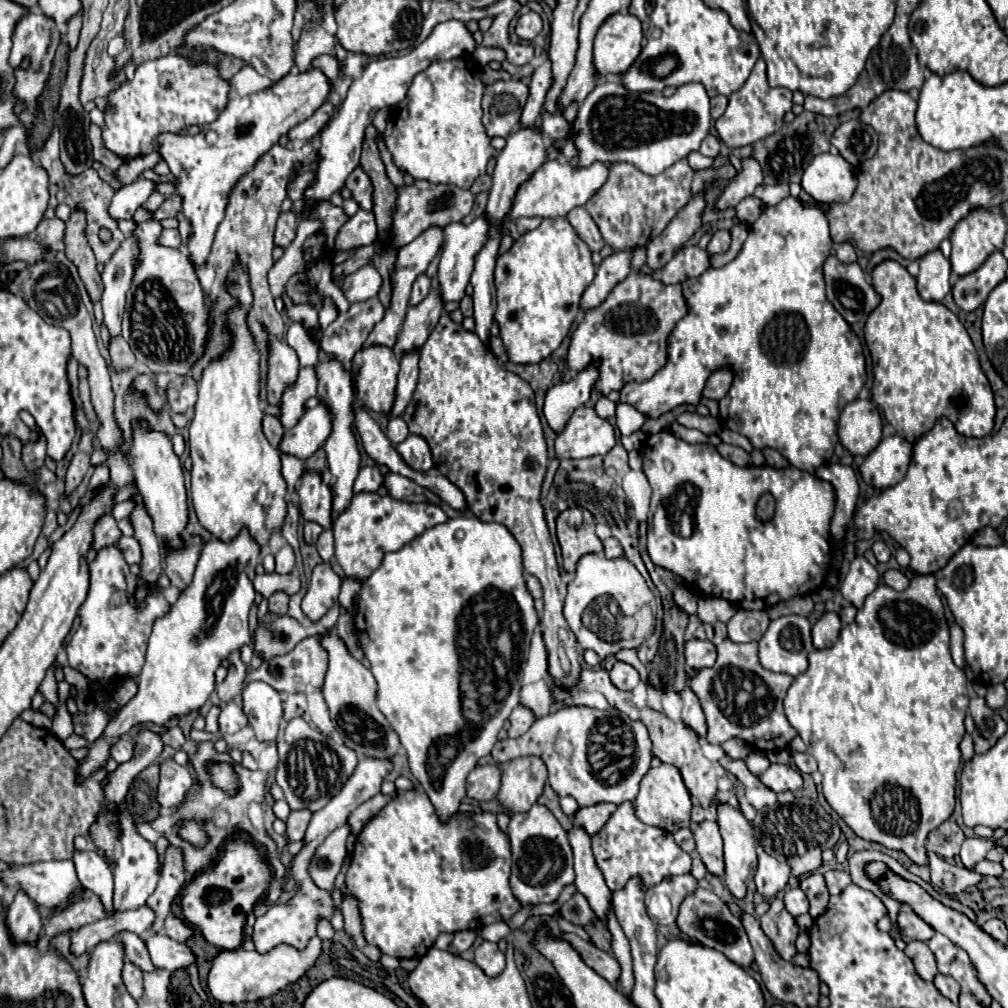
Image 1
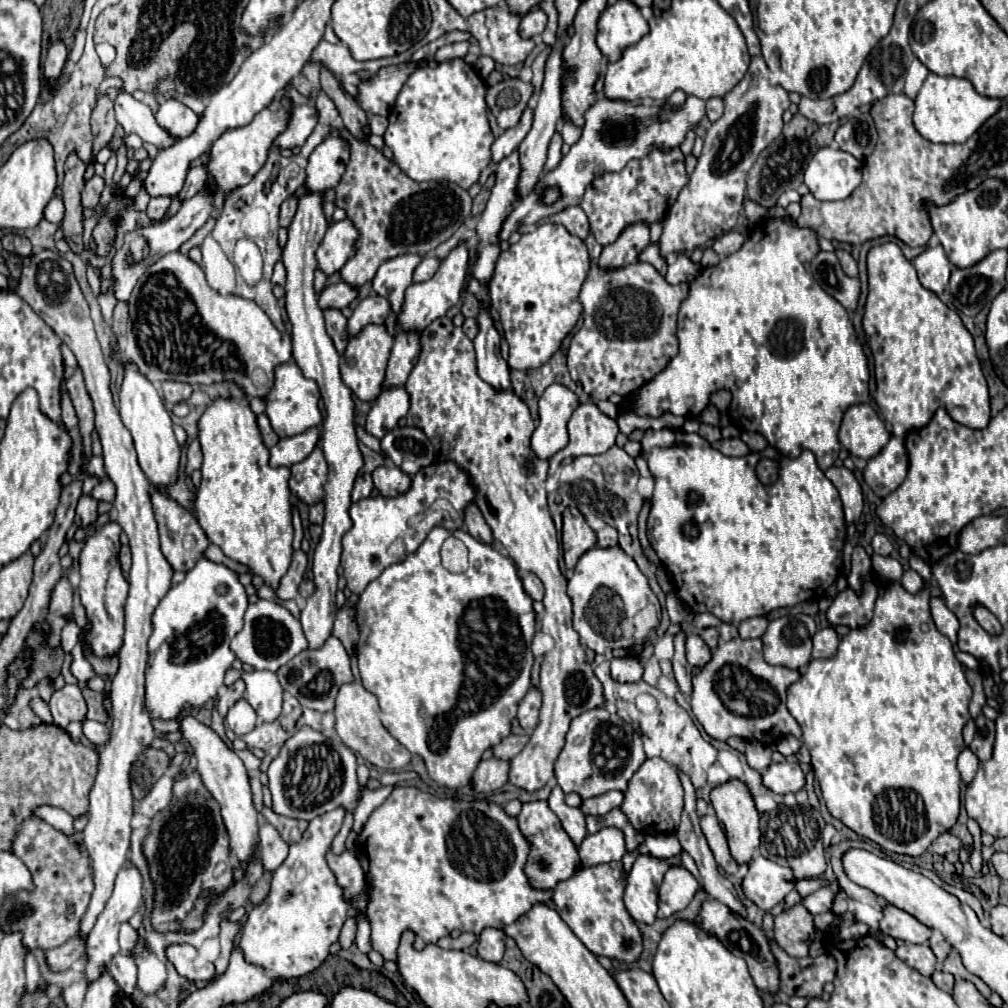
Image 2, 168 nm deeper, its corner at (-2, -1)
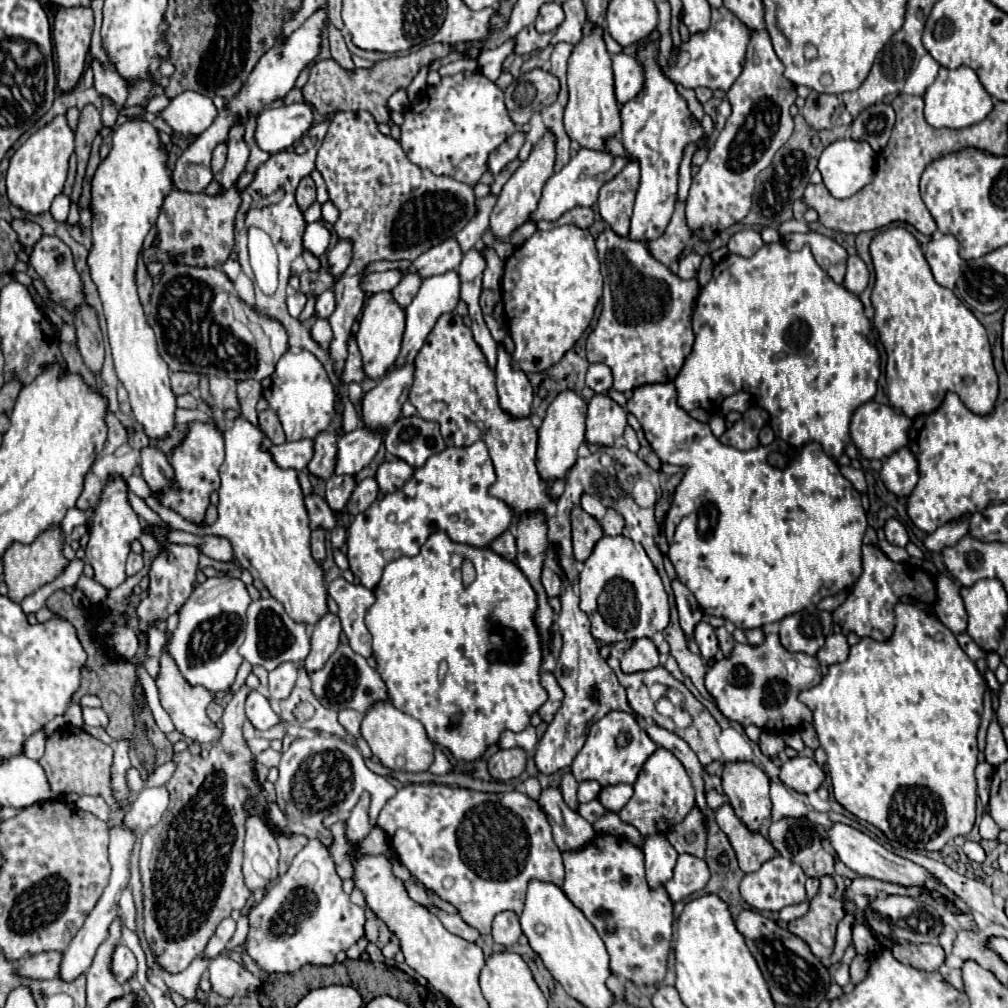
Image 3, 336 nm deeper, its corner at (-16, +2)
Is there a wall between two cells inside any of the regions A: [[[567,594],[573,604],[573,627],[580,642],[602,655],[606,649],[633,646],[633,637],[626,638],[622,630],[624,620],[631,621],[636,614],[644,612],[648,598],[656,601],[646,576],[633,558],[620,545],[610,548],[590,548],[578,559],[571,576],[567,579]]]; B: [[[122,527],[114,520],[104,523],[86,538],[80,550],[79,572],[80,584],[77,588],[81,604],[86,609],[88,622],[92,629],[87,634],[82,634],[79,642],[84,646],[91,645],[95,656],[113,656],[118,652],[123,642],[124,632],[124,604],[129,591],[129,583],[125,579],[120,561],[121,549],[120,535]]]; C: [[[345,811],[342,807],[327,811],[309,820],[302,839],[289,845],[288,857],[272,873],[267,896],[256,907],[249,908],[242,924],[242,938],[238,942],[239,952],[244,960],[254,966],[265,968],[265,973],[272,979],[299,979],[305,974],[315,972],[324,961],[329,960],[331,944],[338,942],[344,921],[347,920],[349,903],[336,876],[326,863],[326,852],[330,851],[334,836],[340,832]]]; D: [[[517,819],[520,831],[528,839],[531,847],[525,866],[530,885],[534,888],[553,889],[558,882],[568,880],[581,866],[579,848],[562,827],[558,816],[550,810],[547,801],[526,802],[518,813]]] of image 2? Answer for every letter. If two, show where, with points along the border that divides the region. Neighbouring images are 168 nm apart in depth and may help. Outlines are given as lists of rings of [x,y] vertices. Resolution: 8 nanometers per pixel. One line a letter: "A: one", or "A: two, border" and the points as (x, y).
A: one
B: one
C: one
D: one

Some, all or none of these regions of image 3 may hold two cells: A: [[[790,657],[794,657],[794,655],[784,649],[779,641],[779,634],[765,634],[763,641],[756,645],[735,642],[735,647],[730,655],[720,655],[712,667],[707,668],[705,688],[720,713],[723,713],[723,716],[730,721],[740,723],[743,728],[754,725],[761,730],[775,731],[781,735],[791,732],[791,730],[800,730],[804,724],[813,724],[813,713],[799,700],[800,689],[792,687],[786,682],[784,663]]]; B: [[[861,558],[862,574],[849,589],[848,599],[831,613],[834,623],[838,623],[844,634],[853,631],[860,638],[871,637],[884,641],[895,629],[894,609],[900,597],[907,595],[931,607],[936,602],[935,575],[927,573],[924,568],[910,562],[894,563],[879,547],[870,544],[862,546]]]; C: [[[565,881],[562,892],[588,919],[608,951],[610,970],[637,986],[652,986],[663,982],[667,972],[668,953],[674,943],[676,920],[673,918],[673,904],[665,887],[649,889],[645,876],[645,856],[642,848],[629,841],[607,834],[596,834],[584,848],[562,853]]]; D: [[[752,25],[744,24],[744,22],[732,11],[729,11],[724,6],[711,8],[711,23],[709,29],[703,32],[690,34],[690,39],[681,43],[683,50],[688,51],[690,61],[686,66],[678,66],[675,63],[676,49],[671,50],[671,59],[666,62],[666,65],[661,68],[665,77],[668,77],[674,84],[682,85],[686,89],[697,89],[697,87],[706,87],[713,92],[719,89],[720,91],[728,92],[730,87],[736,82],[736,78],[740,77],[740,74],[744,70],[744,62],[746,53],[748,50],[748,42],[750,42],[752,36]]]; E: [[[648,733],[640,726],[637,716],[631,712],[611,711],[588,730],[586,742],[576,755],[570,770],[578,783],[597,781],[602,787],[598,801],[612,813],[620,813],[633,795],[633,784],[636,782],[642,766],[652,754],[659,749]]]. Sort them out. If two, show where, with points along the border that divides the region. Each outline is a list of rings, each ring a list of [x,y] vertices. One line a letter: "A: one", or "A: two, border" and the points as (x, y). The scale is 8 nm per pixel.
A: one
B: one
C: one
D: one
E: two, border (632, 785), (620, 782), (602, 788)

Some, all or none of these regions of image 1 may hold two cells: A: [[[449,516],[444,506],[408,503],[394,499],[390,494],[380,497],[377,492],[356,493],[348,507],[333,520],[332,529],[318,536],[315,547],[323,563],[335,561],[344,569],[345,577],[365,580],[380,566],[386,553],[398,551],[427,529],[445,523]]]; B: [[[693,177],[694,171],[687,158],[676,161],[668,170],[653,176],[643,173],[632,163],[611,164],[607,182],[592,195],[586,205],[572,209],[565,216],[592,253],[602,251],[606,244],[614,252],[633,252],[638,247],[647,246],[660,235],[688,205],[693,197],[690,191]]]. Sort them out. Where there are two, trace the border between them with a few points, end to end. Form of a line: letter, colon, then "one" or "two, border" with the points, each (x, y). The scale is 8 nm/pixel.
A: two, border (331, 530), (335, 548), (334, 560)
B: two, border (583, 205), (595, 224), (607, 243)

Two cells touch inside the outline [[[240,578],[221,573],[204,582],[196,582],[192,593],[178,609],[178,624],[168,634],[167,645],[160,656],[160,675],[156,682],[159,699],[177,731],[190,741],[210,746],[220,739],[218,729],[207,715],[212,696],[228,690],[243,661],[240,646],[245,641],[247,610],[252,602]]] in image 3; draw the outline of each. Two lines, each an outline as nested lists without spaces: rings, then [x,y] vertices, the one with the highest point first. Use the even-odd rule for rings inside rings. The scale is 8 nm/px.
[[[221,573],[196,582],[188,600],[178,609],[178,624],[168,634],[165,648],[189,685],[204,687],[209,693],[221,696],[234,683],[243,661],[239,650],[245,641],[247,610],[252,602],[246,589],[240,578]]]
[[[166,648],[160,656],[160,675],[155,682],[159,691],[160,703],[168,716],[172,718],[177,731],[182,733],[187,740],[198,742],[203,746],[206,746],[206,743],[208,743],[207,746],[216,744],[220,739],[222,730],[218,729],[216,722],[208,717],[206,711],[210,702],[213,701],[213,694],[204,687],[189,685],[180,675],[176,662],[168,655]]]

